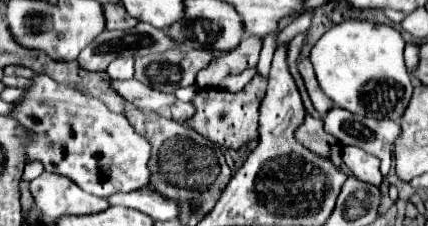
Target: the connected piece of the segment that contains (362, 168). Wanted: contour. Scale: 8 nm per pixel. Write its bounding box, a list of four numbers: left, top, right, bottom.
[343,147,381,185]

